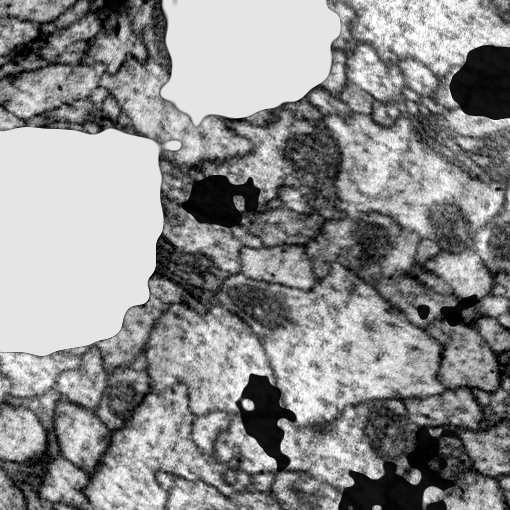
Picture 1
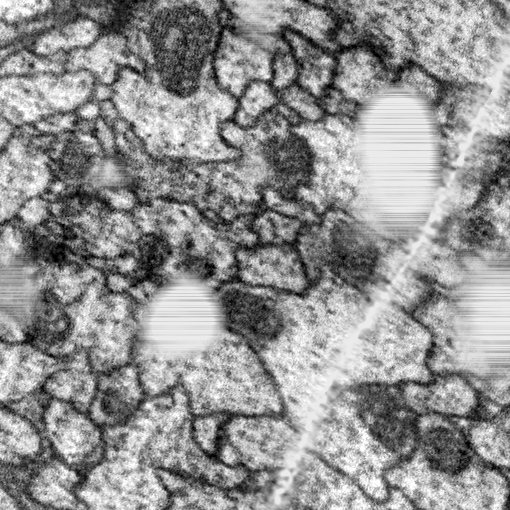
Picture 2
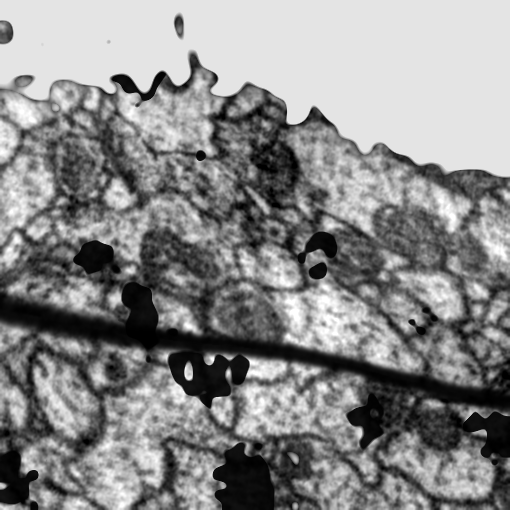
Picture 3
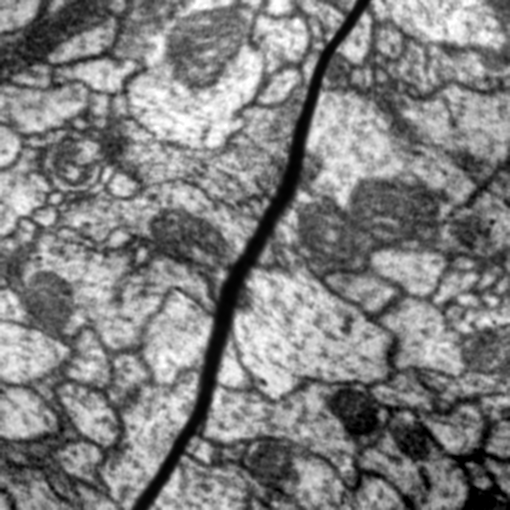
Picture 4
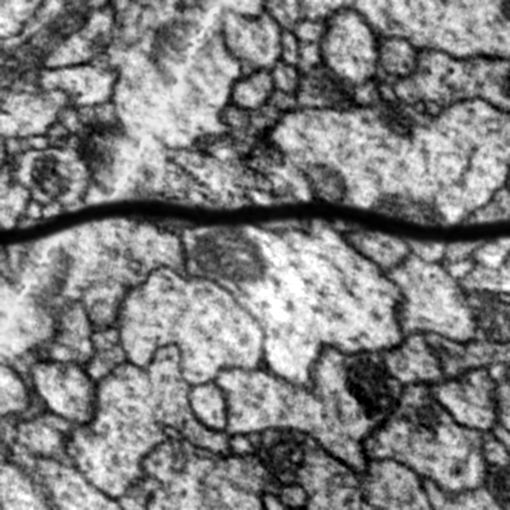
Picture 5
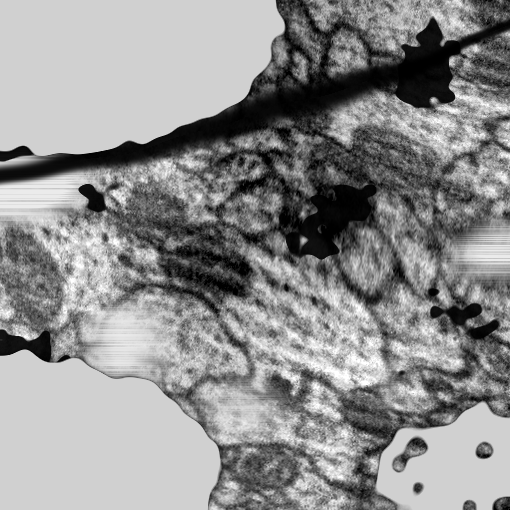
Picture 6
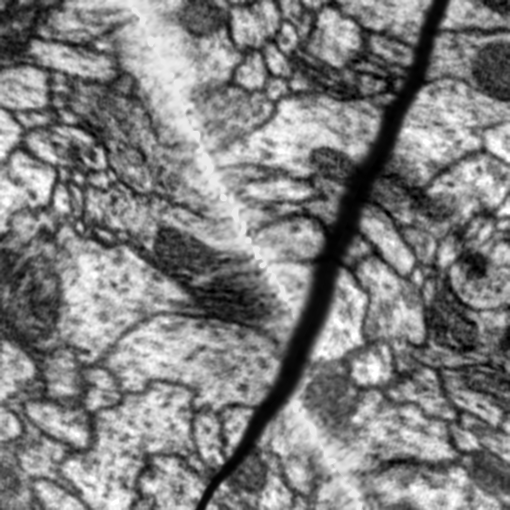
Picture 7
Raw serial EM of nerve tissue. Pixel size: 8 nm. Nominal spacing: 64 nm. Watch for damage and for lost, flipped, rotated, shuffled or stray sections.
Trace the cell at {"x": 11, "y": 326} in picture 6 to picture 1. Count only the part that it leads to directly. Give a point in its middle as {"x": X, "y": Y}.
{"x": 36, "y": 370}

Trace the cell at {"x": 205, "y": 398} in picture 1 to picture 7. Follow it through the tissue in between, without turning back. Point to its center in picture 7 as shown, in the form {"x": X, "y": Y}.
{"x": 189, "y": 349}

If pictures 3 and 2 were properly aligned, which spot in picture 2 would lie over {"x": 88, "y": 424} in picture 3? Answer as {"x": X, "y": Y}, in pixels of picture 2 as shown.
{"x": 87, "y": 449}

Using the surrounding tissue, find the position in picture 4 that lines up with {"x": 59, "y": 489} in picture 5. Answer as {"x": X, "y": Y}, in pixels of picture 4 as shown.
{"x": 89, "y": 506}

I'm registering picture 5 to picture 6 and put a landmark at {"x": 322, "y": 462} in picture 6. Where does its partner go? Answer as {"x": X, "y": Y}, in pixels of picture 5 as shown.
{"x": 323, "y": 441}

